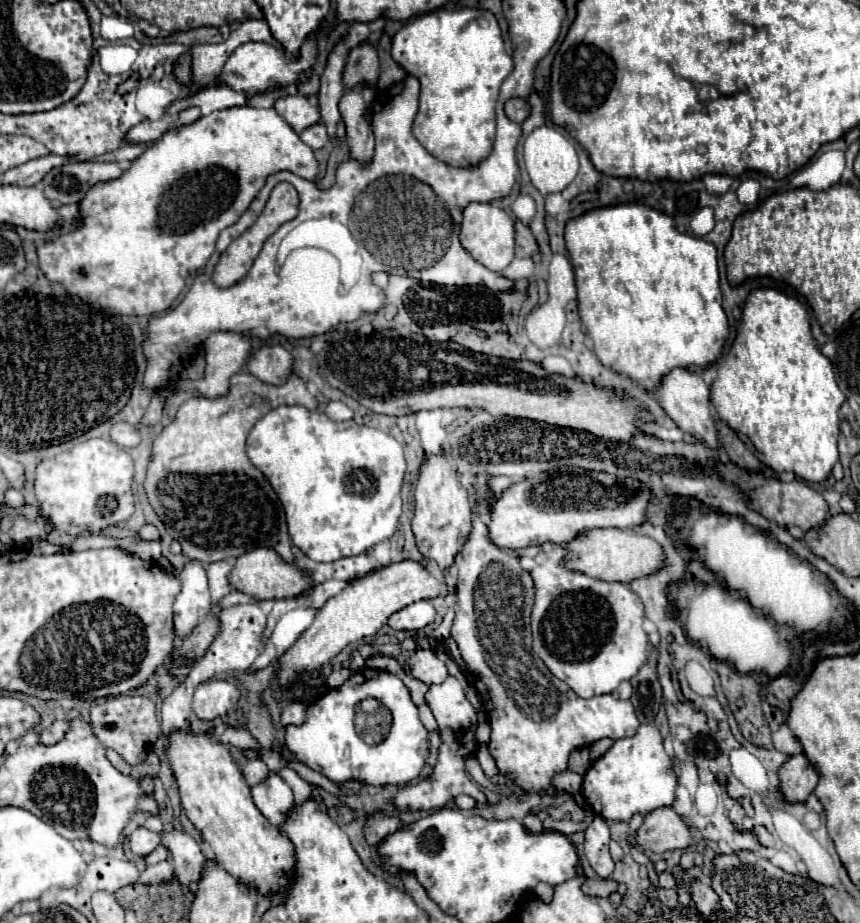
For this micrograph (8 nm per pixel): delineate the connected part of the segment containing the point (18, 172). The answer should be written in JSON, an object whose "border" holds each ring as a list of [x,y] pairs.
{"border":[[[48,153],[44,157],[32,159],[24,165],[18,165],[10,171],[6,171],[2,175],[2,183],[10,183],[10,185],[22,185],[22,187],[30,187],[30,185],[38,185],[42,181],[42,177],[54,169],[54,167],[62,167],[64,163],[68,163],[70,157],[66,155],[56,155],[56,153]]]}

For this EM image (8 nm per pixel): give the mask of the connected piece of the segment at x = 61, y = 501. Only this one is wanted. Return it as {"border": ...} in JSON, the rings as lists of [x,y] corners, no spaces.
{"border":[[[90,439],[90,441],[74,445],[70,451],[64,451],[52,459],[42,461],[36,467],[34,493],[36,493],[36,501],[42,511],[42,517],[46,517],[58,531],[78,537],[82,533],[102,533],[106,527],[118,525],[120,521],[130,519],[134,513],[132,483],[134,483],[134,465],[128,451],[118,447],[114,441]]]}

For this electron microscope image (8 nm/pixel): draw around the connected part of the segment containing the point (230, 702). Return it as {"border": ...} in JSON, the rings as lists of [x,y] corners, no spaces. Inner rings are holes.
{"border":[[[210,679],[198,685],[194,693],[194,713],[202,721],[212,721],[214,717],[230,711],[240,699],[240,687],[232,681]]]}

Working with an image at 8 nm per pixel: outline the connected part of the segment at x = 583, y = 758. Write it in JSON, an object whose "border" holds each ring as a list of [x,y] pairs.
{"border":[[[586,747],[578,749],[578,751],[574,751],[574,755],[570,755],[570,771],[574,771],[574,773],[584,775],[586,769],[590,767],[590,763],[592,763],[592,759],[590,759],[590,753]]]}

